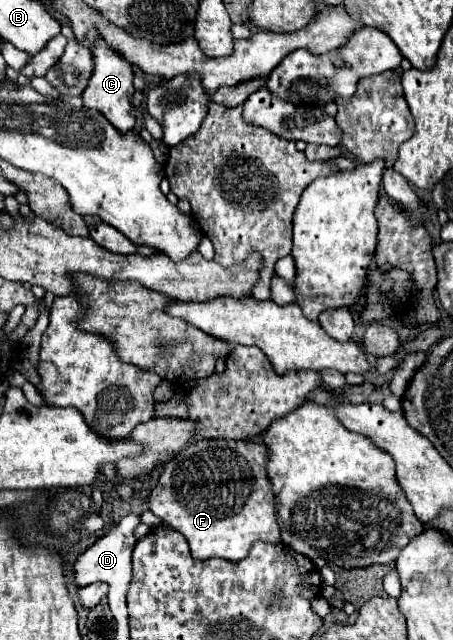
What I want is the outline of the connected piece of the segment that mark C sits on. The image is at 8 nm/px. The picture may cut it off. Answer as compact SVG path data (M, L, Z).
M91 29L91 33L87 33L87 41L91 43L89 49L93 53L95 67L93 67L89 85L81 95L83 105L101 111L113 127L117 127L119 131L125 133L125 131L133 129L133 125L135 125L135 115L129 115L133 109L133 105L131 105L131 95L133 95L133 69L131 67L133 65L125 57L121 57L121 53L115 53L115 49L111 49L107 43L103 43L103 37L99 37L97 29Z

